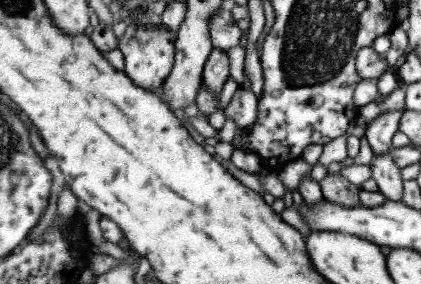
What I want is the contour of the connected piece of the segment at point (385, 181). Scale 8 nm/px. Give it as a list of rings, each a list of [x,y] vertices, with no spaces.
[[[387,151],[385,155],[373,157],[369,163],[371,169],[371,179],[377,185],[377,191],[393,203],[401,201],[401,193],[403,193],[403,181],[401,181],[401,169],[397,169],[393,165],[391,159],[391,151]]]

